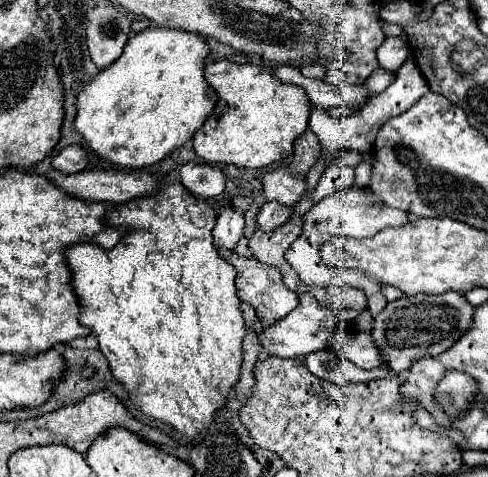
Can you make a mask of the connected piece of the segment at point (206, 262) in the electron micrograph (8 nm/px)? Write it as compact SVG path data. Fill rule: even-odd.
M163 180L161 190L155 196L149 198L139 198L131 200L127 204L121 204L117 210L109 212L109 224L113 226L127 226L129 232L119 240L119 244L113 246L113 250L101 250L93 248L93 244L75 244L67 250L67 262L73 272L73 286L81 302L81 316L79 322L87 328L93 330L93 334L99 340L99 350L109 362L109 368L117 382L123 384L123 388L129 392L131 402L151 420L159 420L173 430L177 430L181 436L193 438L201 432L205 432L213 422L215 422L215 412L219 408L227 406L227 398L235 390L237 382L241 380L241 366L243 366L243 338L245 338L245 324L243 324L243 310L241 310L241 300L235 292L235 268L225 262L217 250L213 248L213 236L211 230L215 226L215 210L201 198L193 196L189 190L183 188L183 184Z

